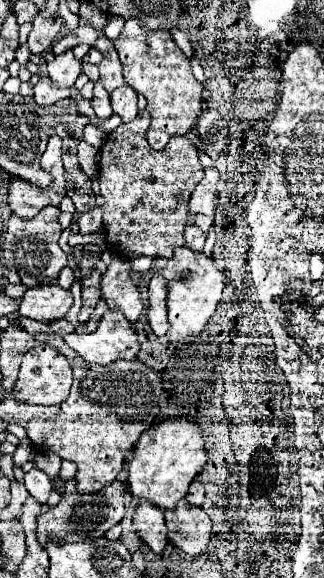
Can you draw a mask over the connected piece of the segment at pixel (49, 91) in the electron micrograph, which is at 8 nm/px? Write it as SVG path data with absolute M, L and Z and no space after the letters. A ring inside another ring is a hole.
M41 77L33 91L35 91L35 93L33 93L33 99L35 99L35 103L41 105L41 107L53 105L55 101L69 97L69 89L53 89L49 77Z

